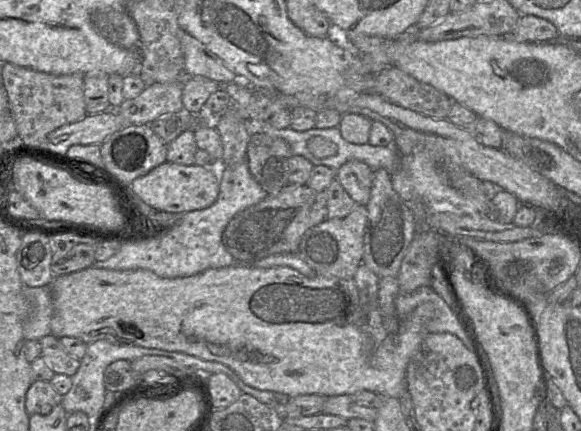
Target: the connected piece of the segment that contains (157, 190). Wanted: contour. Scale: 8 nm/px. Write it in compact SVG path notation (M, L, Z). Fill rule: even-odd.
M164 162L145 175L132 181L130 190L150 207L170 212L185 213L210 207L220 192L220 183L213 169L199 165L180 165Z

